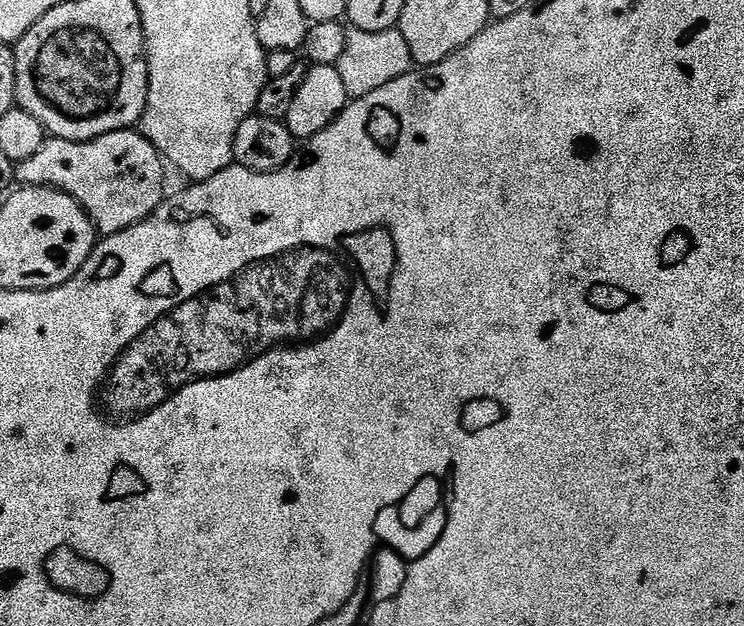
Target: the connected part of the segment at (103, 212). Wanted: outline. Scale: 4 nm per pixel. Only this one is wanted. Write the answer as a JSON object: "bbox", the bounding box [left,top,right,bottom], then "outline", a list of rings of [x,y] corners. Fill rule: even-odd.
{"bbox":[16,130,166,237],"outline":[[[139,130],[102,134],[93,140],[45,139],[38,154],[16,164],[16,179],[29,188],[56,188],[70,194],[92,219],[101,237],[142,222],[166,199],[166,161]]]}

